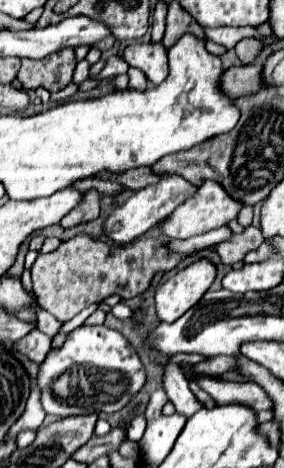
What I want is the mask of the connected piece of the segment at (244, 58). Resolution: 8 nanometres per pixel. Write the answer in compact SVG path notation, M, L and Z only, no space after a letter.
M242 39L236 45L236 53L238 53L238 59L242 65L252 63L260 55L260 51L262 51L262 43L256 39Z

